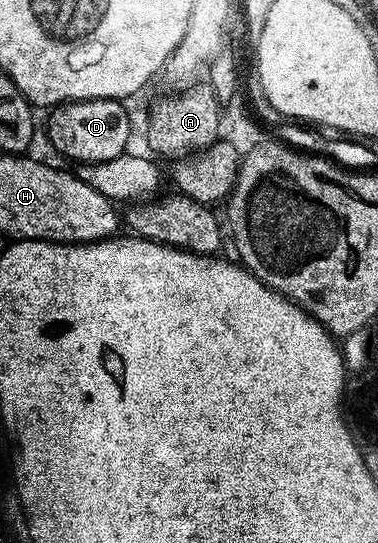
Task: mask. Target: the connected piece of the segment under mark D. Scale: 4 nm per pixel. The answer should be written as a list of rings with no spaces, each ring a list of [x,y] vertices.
[[[88,98],[82,102],[66,102],[54,109],[53,114],[49,118],[49,126],[47,126],[47,133],[49,135],[49,144],[53,145],[58,152],[62,155],[65,160],[71,160],[74,158],[74,163],[84,164],[86,162],[106,162],[111,160],[115,156],[126,153],[130,149],[129,146],[129,114],[125,111],[126,103],[124,101],[118,100],[116,98]]]

